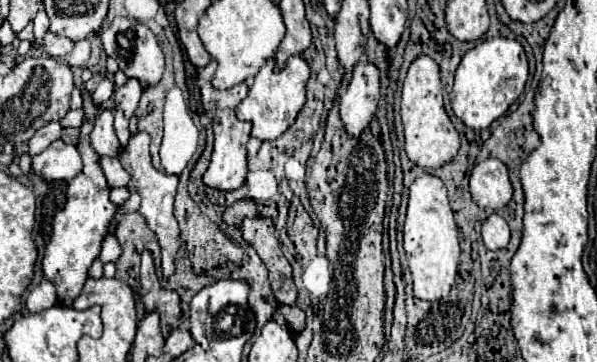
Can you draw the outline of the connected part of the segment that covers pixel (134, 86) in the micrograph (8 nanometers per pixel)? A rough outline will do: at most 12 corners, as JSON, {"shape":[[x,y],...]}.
{"shape":[[127,79],[113,99],[127,119],[135,113],[143,87]]}

